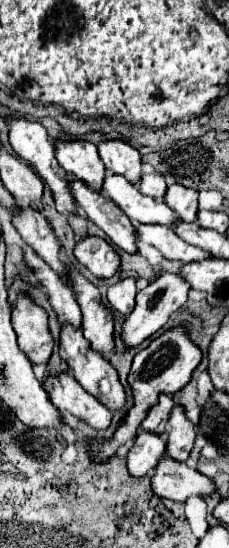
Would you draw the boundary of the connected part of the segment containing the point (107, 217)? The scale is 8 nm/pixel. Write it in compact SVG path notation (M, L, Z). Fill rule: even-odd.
M71 180L71 196L79 212L97 224L119 248L125 252L137 252L135 228L111 200L85 186L83 180Z

